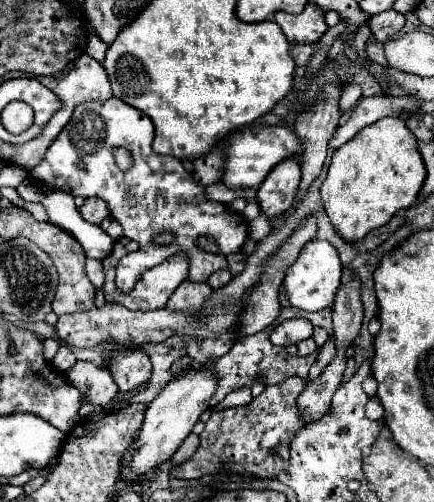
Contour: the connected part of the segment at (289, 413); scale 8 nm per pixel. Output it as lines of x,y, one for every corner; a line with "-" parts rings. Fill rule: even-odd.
288,378
282,384
267,385
264,392
248,406
226,408
212,412
200,434
200,446
182,466
172,468
172,474
182,480
196,480
206,474
232,472
232,474
256,474
260,478
272,478
288,464
290,440
300,430
300,418
296,412
296,396
304,390
304,380

